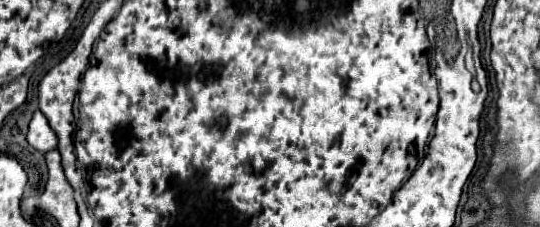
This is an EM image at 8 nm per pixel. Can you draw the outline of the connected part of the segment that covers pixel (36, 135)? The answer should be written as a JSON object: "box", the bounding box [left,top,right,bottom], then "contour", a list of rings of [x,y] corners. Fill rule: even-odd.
{"box":[27,110,57,152],"contour":[[[37,110],[33,114],[33,120],[29,124],[29,134],[27,134],[27,142],[37,148],[39,152],[49,152],[57,146],[57,136],[51,130],[47,118]]]}

